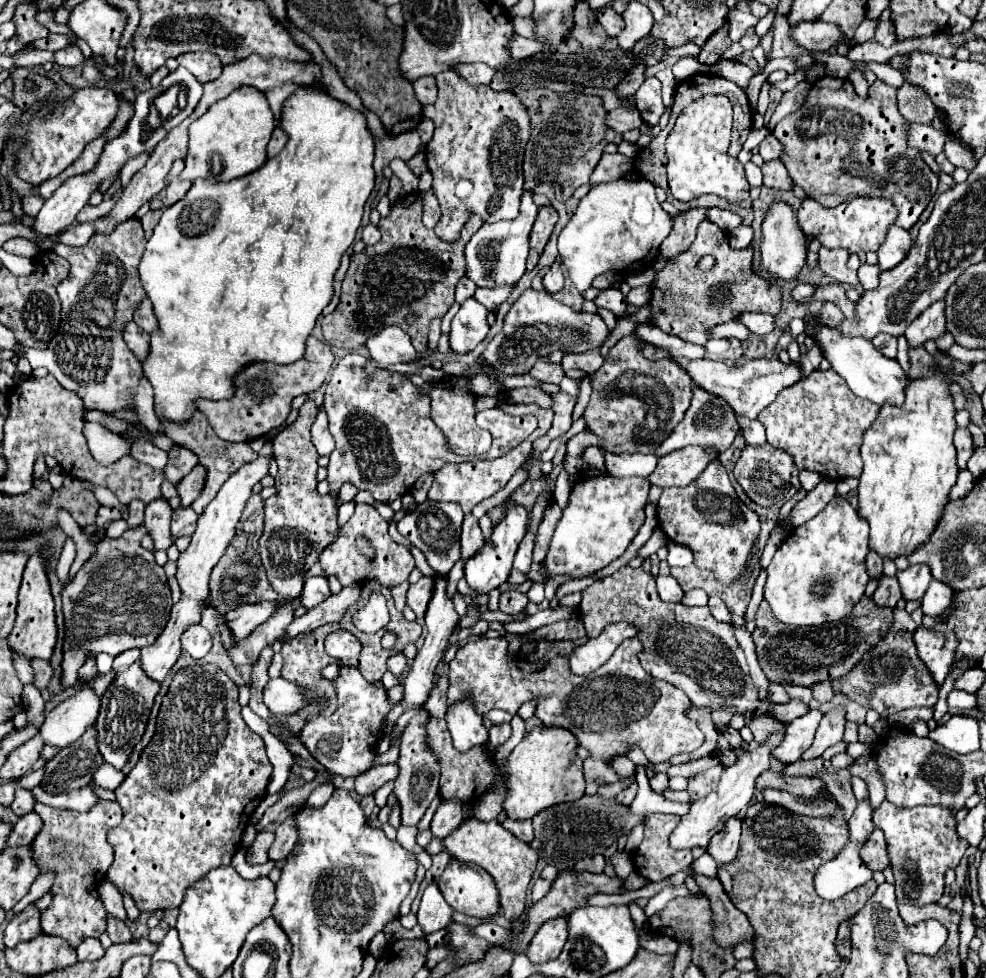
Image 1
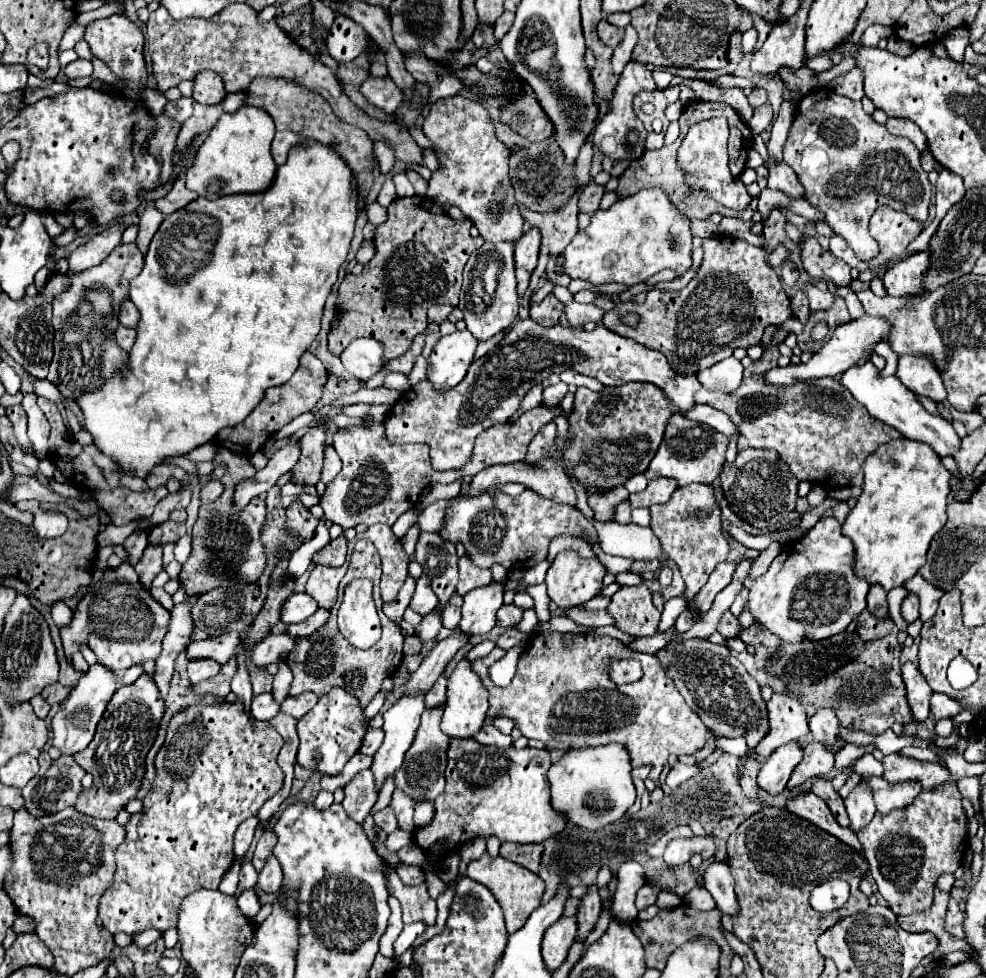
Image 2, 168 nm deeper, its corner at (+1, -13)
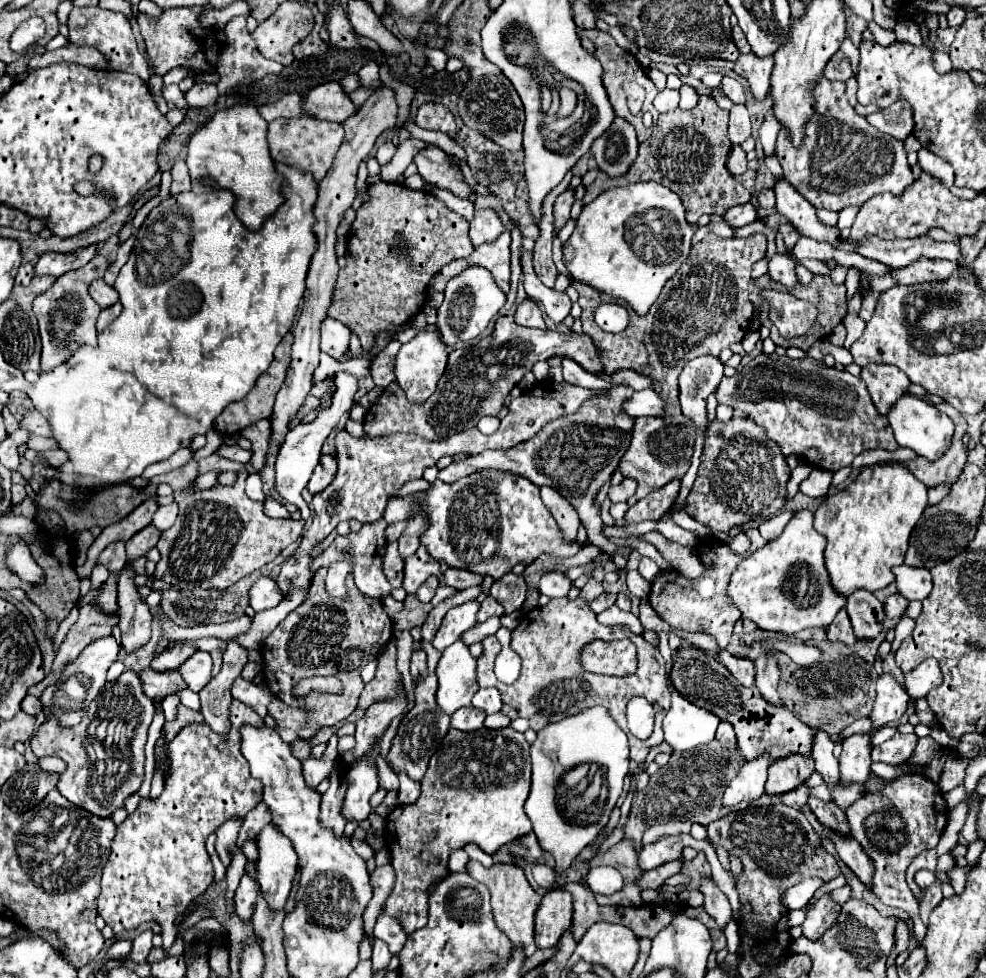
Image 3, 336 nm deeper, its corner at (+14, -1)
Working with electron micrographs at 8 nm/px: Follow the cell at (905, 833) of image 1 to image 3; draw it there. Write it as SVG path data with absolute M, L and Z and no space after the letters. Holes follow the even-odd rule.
M922 773L902 775L896 781L890 781L882 793L866 793L860 797L854 805L850 805L850 809L846 809L846 817L850 835L874 861L872 891L884 905L904 909L912 917L912 933L920 944L926 935L927 926L920 919L920 903L906 883L906 869L924 849L936 847L946 829L948 807L942 791Z

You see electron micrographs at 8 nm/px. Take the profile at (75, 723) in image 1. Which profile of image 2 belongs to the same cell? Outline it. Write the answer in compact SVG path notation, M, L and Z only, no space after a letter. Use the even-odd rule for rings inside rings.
M95 663L89 667L87 673L83 673L83 677L77 681L77 687L73 687L69 697L59 705L59 711L51 721L53 745L59 747L59 751L63 755L75 755L91 743L95 729L97 729L97 723L103 717L105 707L111 701L115 691L117 691L117 677L109 667Z

